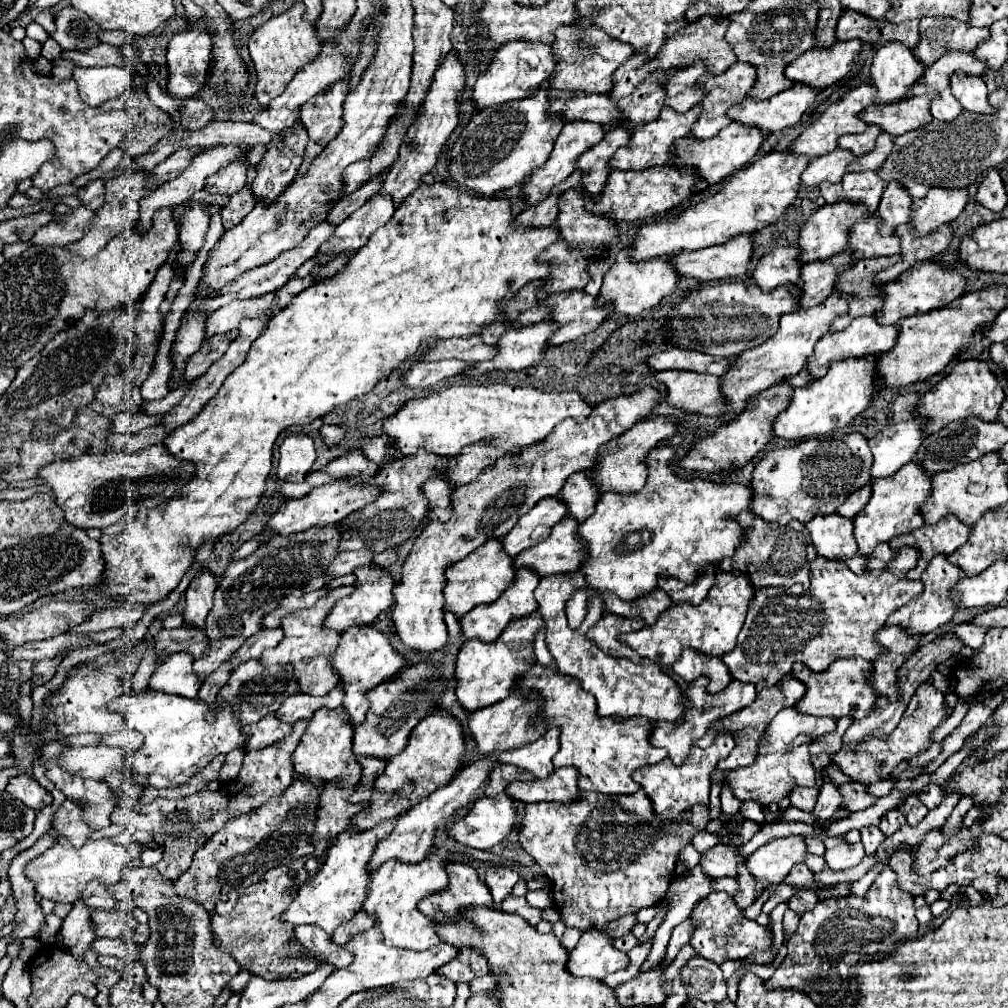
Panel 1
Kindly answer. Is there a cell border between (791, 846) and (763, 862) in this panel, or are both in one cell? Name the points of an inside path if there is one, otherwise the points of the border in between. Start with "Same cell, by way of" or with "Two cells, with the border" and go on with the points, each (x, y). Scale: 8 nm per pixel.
Same cell, by way of (778, 857)

